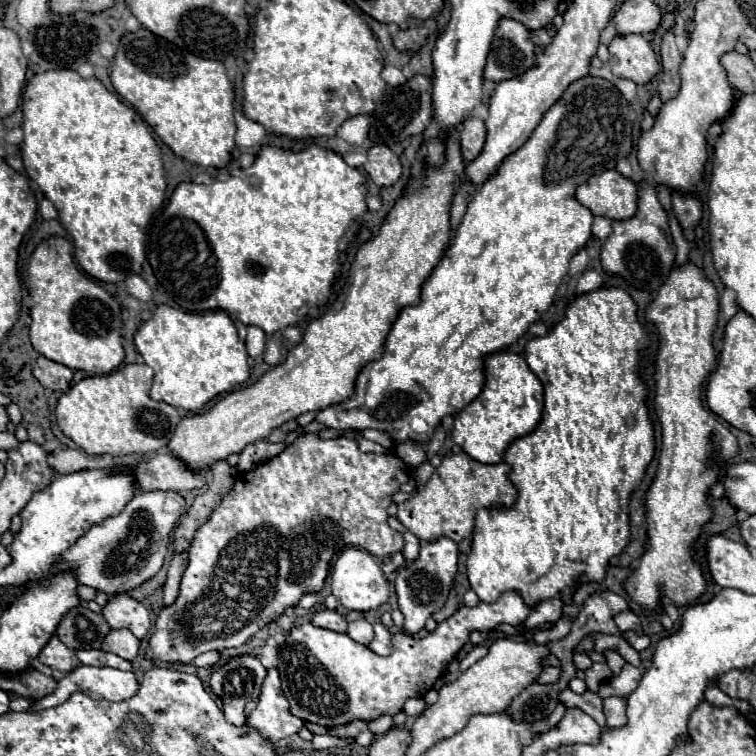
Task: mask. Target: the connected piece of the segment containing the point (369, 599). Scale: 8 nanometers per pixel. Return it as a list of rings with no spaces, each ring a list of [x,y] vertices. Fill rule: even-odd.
[[[347,547],[337,557],[331,573],[331,587],[333,587],[333,595],[349,611],[371,611],[385,605],[389,599],[389,581],[385,573],[379,569],[379,565],[375,563],[369,551],[357,547]]]

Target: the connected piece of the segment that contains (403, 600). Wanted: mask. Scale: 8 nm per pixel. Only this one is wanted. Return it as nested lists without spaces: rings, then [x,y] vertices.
[[[439,537],[435,541],[421,543],[419,559],[407,563],[397,571],[395,589],[399,597],[399,611],[405,615],[403,629],[407,635],[415,635],[417,631],[421,631],[425,627],[425,621],[431,617],[431,613],[439,611],[447,601],[449,587],[457,573],[457,557],[459,557],[457,543],[449,537]]]

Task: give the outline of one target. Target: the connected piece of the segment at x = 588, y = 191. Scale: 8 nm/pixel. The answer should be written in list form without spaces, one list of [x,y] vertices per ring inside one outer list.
[[[615,169],[593,175],[577,187],[575,197],[593,215],[609,219],[629,219],[637,209],[637,185],[619,175]]]

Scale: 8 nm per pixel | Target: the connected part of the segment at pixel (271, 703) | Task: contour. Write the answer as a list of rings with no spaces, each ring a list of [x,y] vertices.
[[[277,669],[267,673],[263,683],[263,693],[255,711],[247,715],[247,727],[255,729],[265,741],[277,743],[283,737],[299,733],[305,727],[305,721],[289,713],[289,703],[281,691],[281,681]]]

